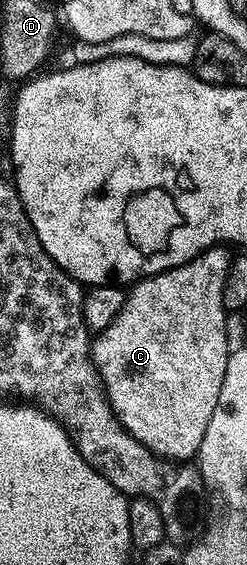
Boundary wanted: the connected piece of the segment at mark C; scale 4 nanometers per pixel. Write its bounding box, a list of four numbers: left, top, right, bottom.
[92,245,231,464]

